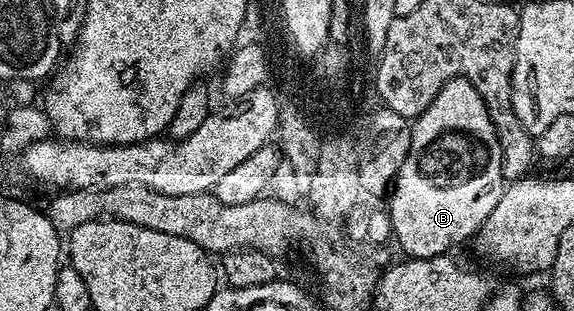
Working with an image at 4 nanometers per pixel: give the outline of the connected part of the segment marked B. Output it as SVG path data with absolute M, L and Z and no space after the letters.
M450 79L440 89L440 93L436 93L436 97L432 101L432 105L428 105L428 109L424 109L424 113L420 113L418 118L413 120L410 129L410 148L404 157L404 165L400 165L398 175L394 178L392 190L388 195L388 210L390 209L390 225L389 230L392 232L392 239L402 246L402 255L412 259L427 259L428 257L436 257L453 252L457 243L473 240L478 230L484 225L484 221L488 217L488 213L492 213L492 209L496 209L496 201L500 201L504 190L504 180L502 178L502 149L498 140L498 130L494 127L494 122L490 116L490 110L487 109L486 103L480 97L480 93L467 79Z

